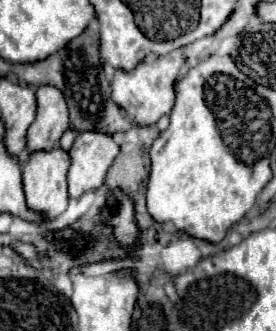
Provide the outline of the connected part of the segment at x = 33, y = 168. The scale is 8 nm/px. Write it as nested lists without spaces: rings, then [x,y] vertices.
[[[60,146],[52,150],[38,150],[28,156],[28,160],[22,166],[22,180],[24,180],[24,194],[28,208],[42,212],[44,218],[54,220],[60,216],[68,206],[68,184],[66,184],[66,172],[70,166],[70,156]]]

